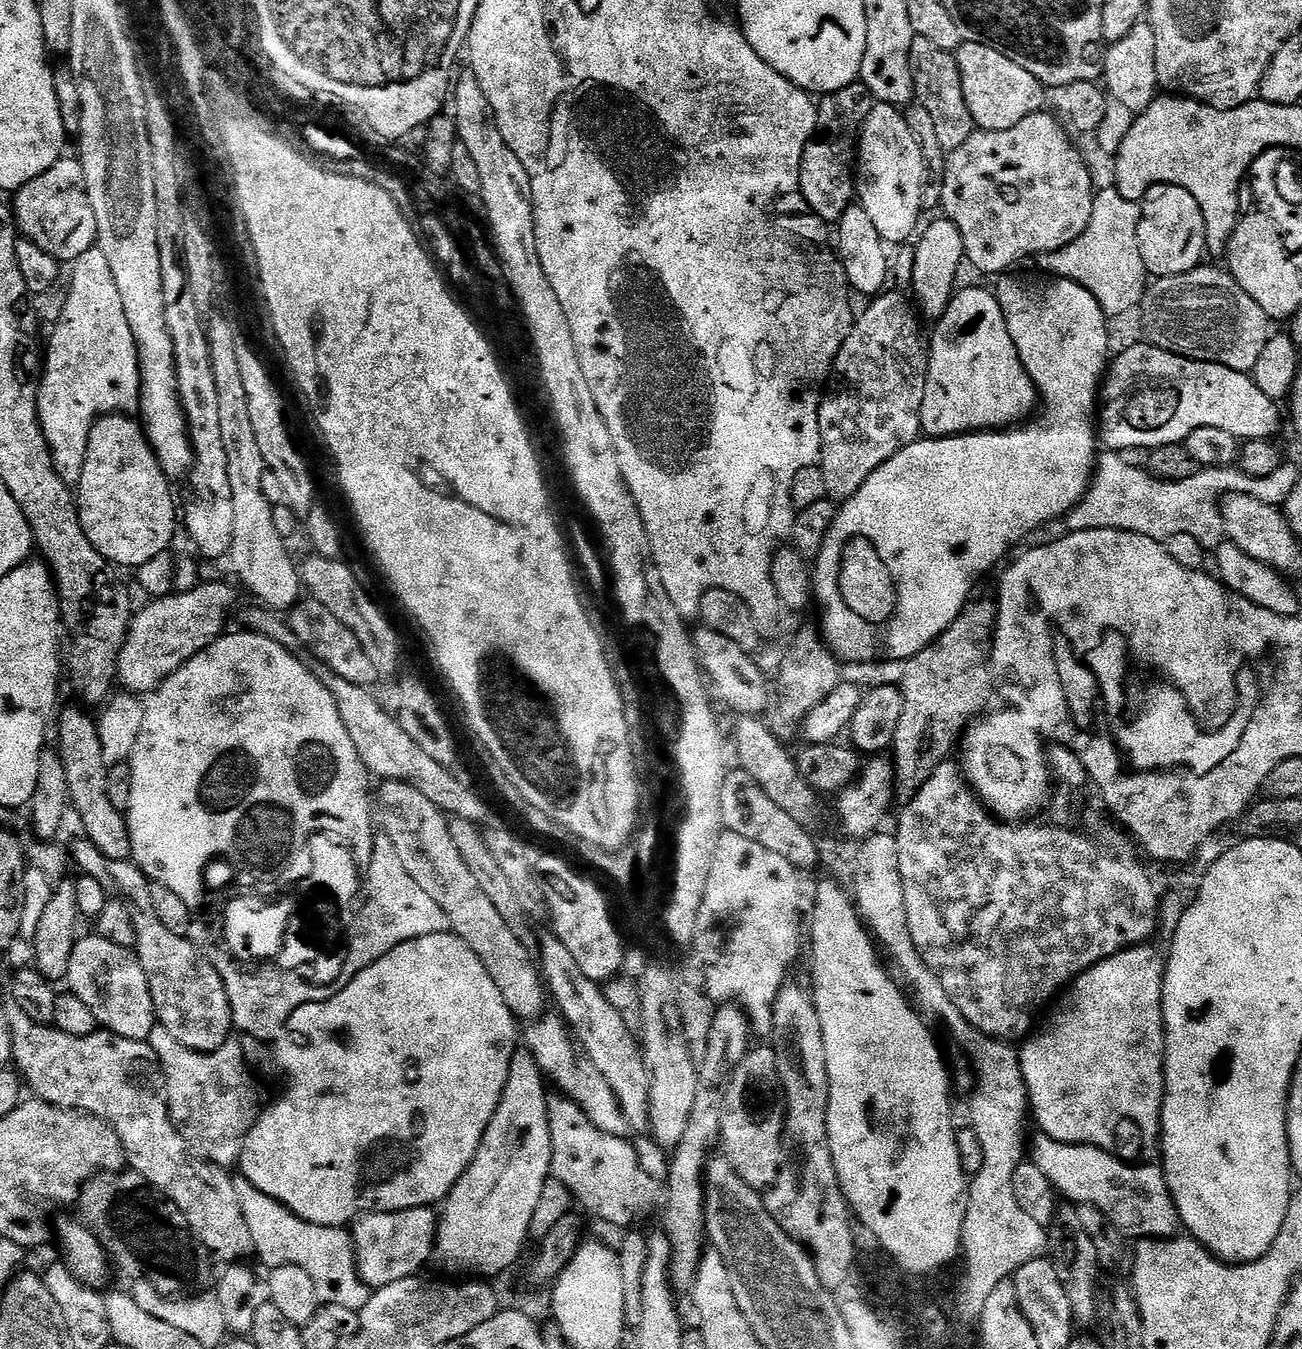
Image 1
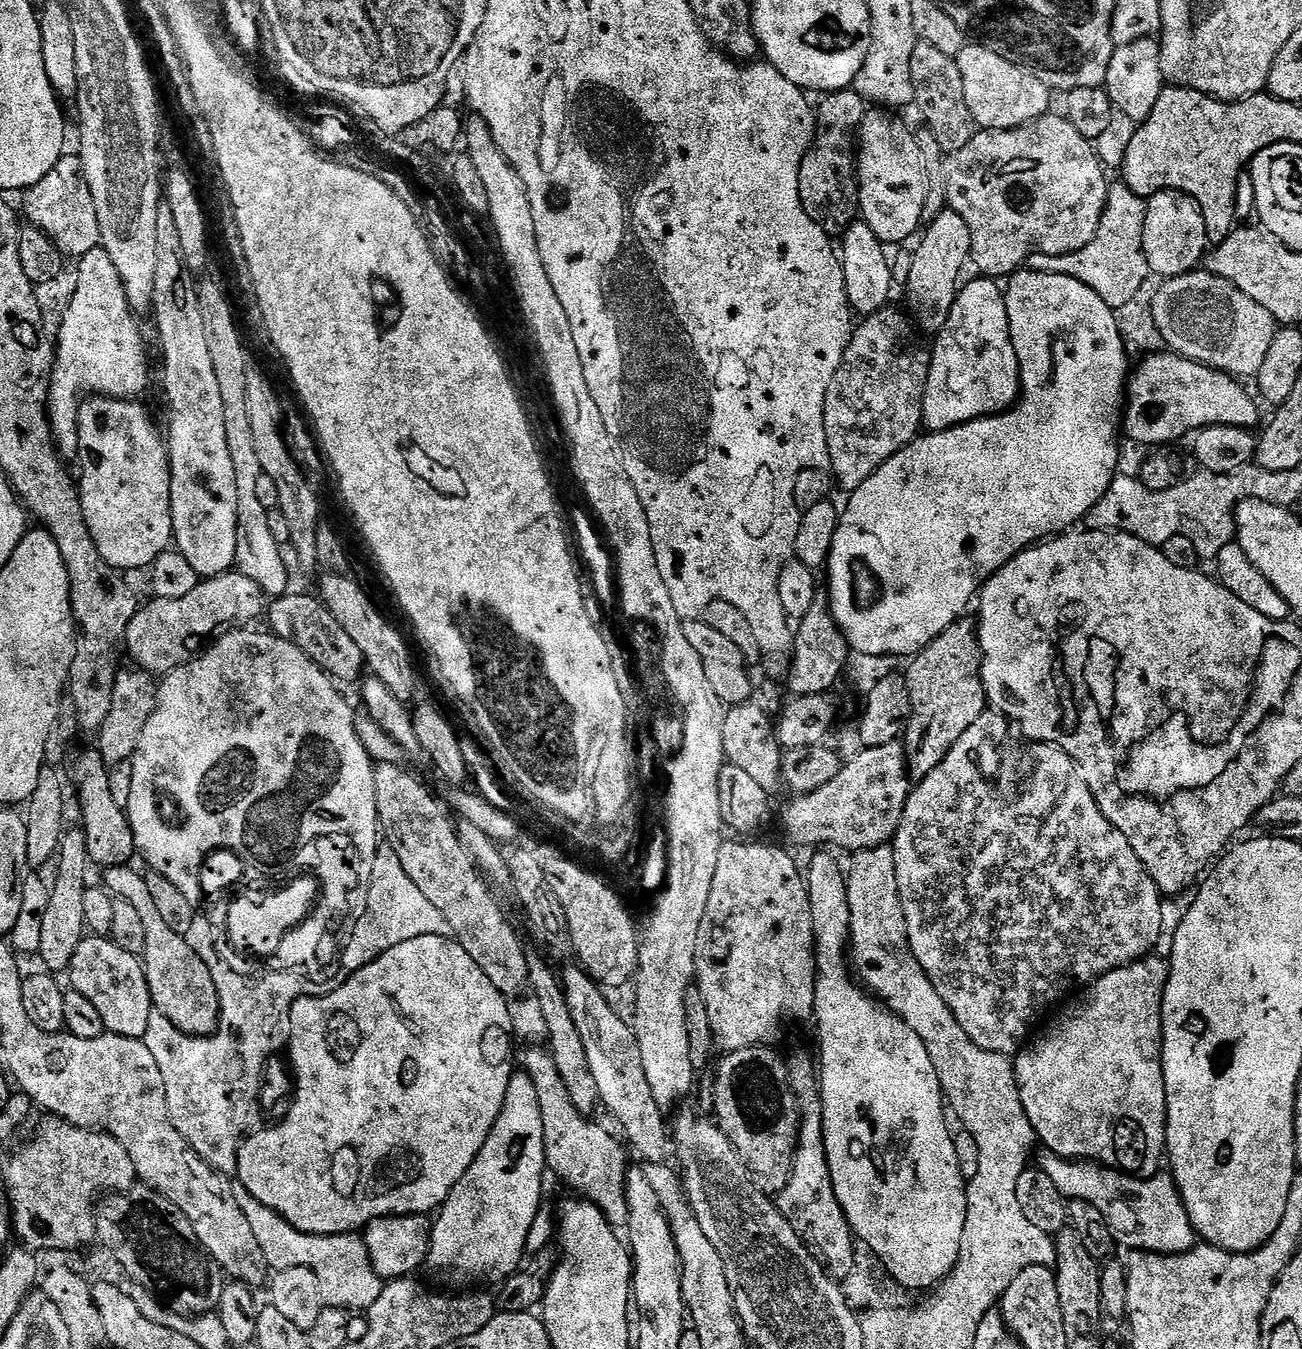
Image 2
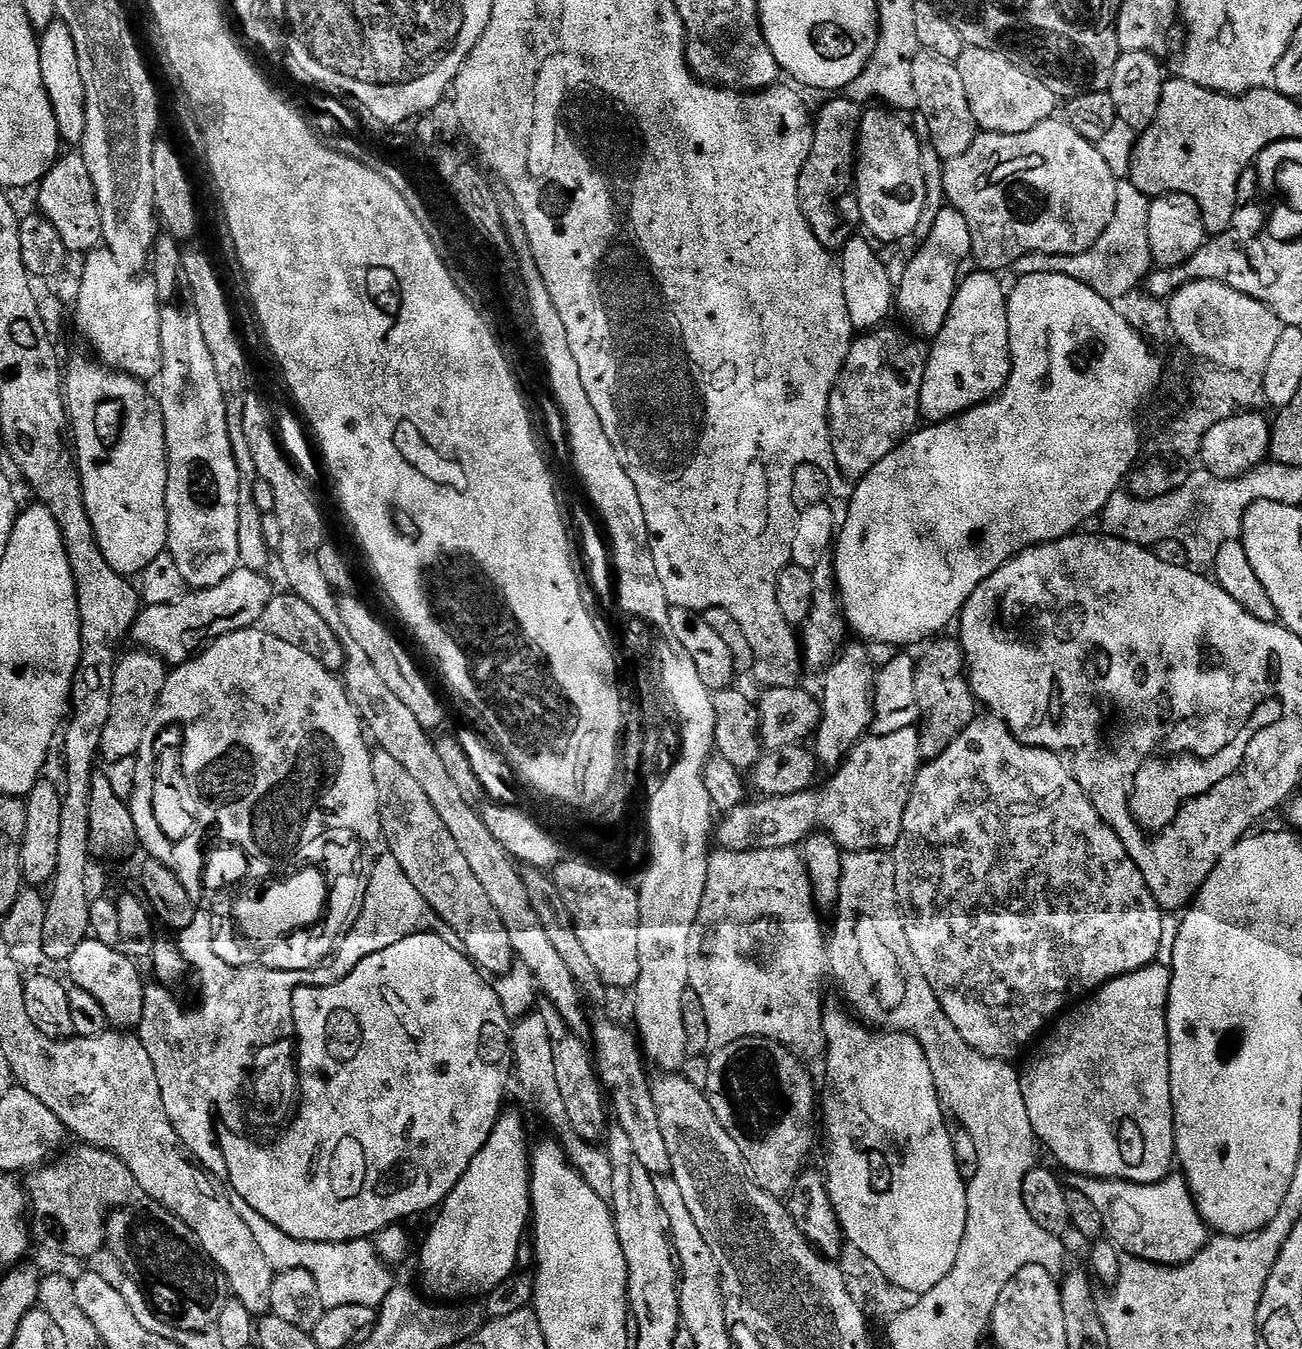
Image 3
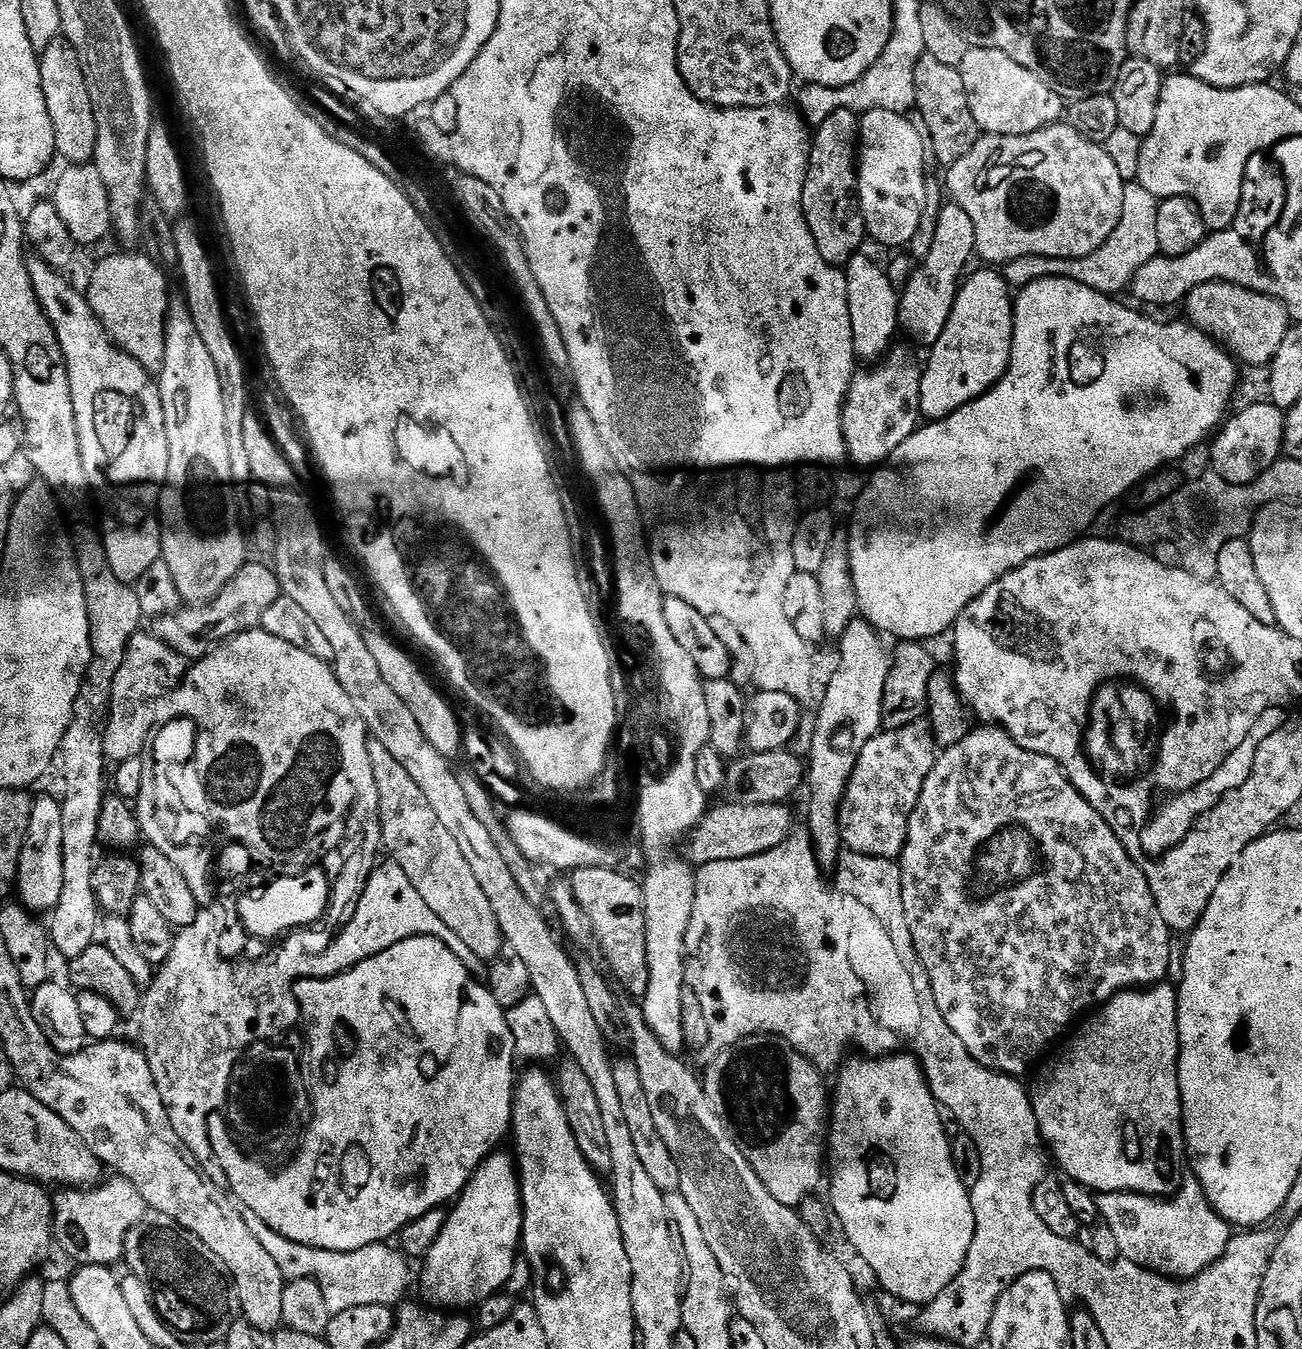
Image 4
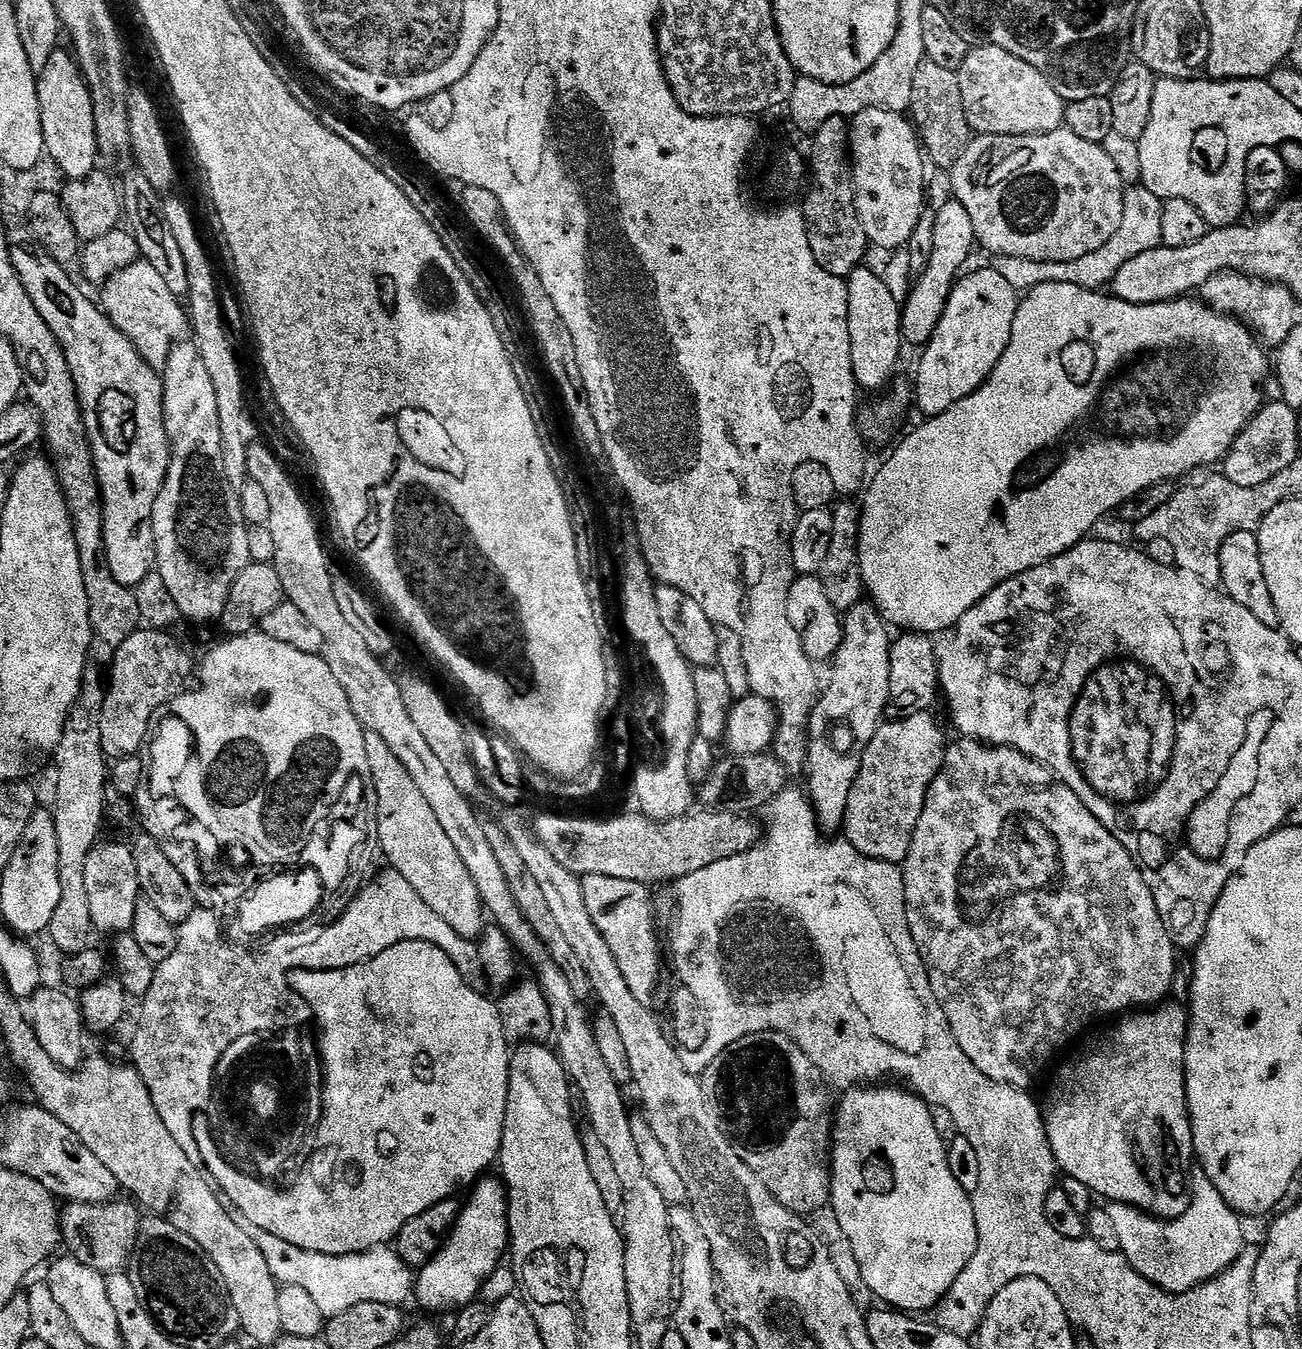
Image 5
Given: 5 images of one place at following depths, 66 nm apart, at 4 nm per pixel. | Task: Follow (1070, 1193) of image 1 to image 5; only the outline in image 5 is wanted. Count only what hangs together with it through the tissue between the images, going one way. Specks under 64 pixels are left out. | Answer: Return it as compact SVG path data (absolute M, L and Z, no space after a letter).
M1198 1166L1193 1167L1190 1173L1190 1187L1190 1204L1176 1219L1157 1219L1147 1212L1131 1208L1129 1204L1107 1205L1118 1233L1120 1251L1130 1266L1134 1266L1134 1270L1138 1270L1138 1274L1151 1284L1177 1294L1221 1276L1246 1247L1245 1221L1228 1205L1226 1198L1214 1190L1214 1184Z

